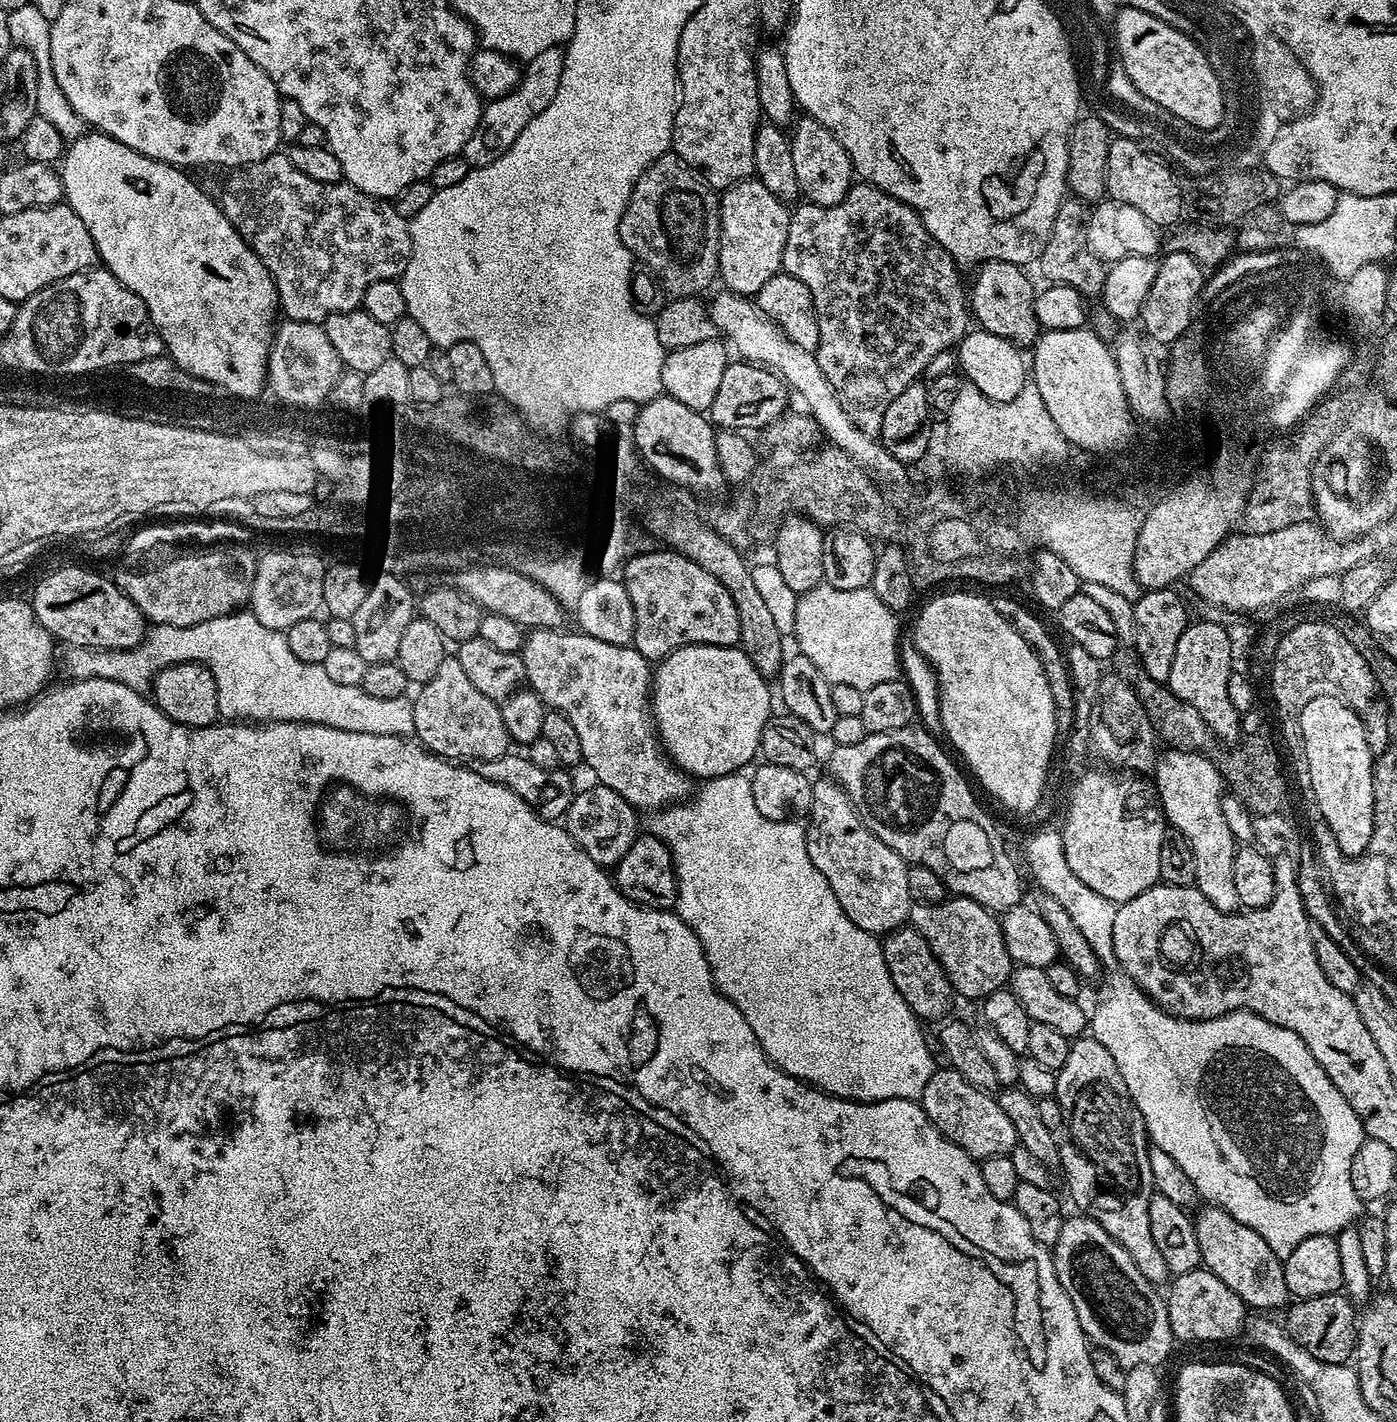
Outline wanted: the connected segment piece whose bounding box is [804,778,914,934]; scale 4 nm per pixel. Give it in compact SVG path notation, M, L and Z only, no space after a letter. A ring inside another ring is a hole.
M817 779L813 783L812 808L806 817L804 837L810 862L830 882L838 906L842 906L854 926L873 934L887 934L909 919L914 903L906 883L909 865L862 823L852 799L835 780Z

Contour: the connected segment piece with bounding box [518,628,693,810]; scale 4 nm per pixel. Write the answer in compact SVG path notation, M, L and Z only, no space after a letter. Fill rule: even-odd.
M533 628L523 637L518 655L524 663L527 687L537 692L549 709L570 718L582 742L583 763L597 776L603 787L614 790L637 810L659 810L673 802L680 802L693 791L693 781L668 759L657 733L650 711L650 664L635 647L602 642L579 631L555 628Z

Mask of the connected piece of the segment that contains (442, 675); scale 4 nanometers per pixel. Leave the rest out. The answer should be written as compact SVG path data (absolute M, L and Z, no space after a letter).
M445 655L438 670L426 683L419 685L417 692L420 693L412 700L416 727L414 736L429 752L441 758L459 758L461 761L471 762L498 758L510 751L500 704L486 698L482 690L474 687L474 682L466 678L466 670L462 670L455 655Z

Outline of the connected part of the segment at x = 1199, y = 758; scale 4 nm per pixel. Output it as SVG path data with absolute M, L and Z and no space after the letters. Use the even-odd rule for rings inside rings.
M1200 750L1161 751L1154 769L1154 784L1158 789L1158 803L1164 810L1165 821L1176 828L1190 842L1194 850L1194 887L1218 910L1236 912L1240 908L1234 886L1234 858L1238 843L1226 824L1222 812L1222 772Z

